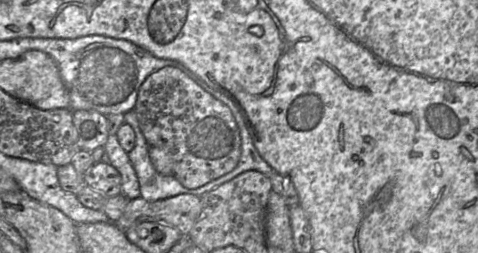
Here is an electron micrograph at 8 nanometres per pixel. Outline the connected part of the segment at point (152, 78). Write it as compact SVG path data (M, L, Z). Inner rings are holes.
M163 67L151 73L139 88L134 111L149 146L164 150L173 162L173 176L186 188L198 188L232 171L241 156L240 130L231 109L202 89L182 70Z

